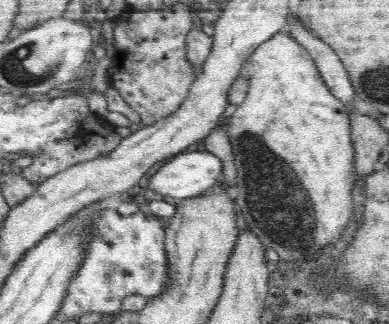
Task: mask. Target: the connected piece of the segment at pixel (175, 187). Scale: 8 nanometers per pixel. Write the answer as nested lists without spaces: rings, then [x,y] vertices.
[[[205,151],[180,152],[149,180],[149,190],[163,196],[189,199],[212,189],[223,177],[223,163]]]

